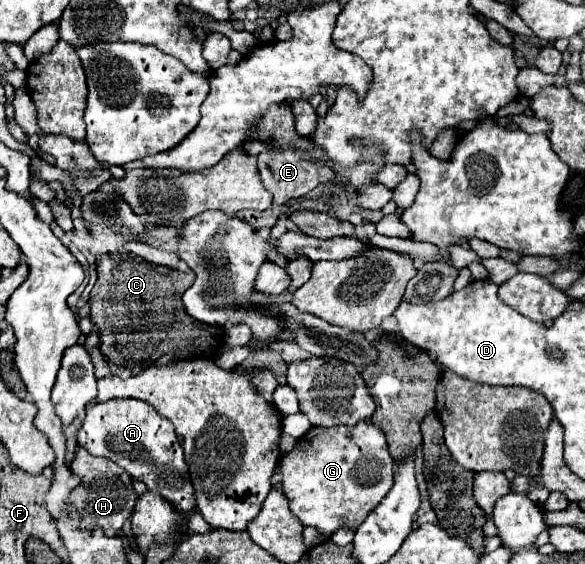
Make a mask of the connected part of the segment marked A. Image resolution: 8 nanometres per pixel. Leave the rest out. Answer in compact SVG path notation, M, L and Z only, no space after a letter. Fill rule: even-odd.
M118 398L92 404L86 412L80 430L76 432L76 442L92 456L104 456L118 464L134 480L142 480L148 490L158 492L170 502L182 502L174 504L182 514L196 510L188 466L174 434L174 426L172 422L156 414L156 410L148 406L148 402L140 402L134 398Z

